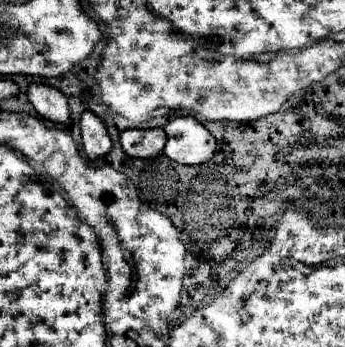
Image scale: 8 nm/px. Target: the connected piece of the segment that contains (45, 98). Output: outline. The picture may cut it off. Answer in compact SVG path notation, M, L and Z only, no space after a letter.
M32 83L28 87L26 95L28 95L32 107L44 119L50 119L50 121L56 121L56 123L66 123L70 119L68 99L56 87L50 87L50 85L44 85L44 83Z

